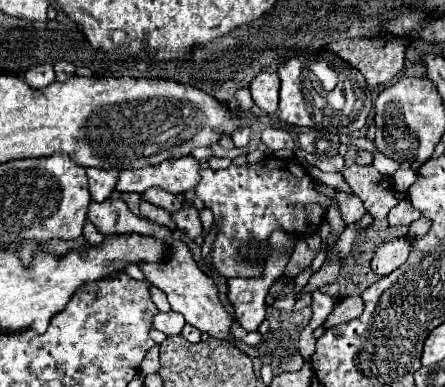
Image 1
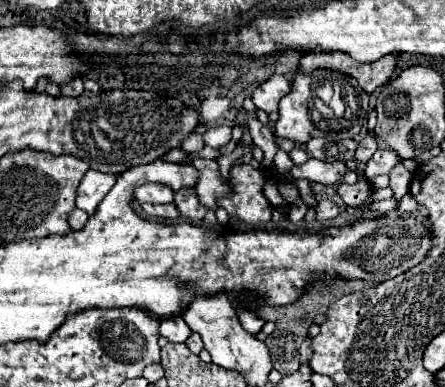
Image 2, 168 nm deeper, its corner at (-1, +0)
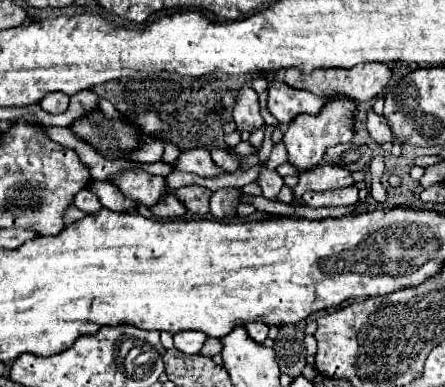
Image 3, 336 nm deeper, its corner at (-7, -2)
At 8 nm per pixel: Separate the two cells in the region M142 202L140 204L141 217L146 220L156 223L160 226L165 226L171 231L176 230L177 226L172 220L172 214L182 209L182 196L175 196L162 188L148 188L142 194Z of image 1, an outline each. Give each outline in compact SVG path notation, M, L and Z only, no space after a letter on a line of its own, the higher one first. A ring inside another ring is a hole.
M158 187L148 188L148 190L142 194L142 197L146 202L154 204L154 206L159 206L159 208L167 210L170 214L175 214L175 212L180 211L183 207L181 203L182 196L175 196Z
M142 199L139 207L141 217L146 218L146 220L152 223L165 226L171 231L176 230L177 226L174 220L172 220L172 214L167 212L167 210L163 210L163 208L159 208L159 206L154 206L154 204L150 204L144 199Z

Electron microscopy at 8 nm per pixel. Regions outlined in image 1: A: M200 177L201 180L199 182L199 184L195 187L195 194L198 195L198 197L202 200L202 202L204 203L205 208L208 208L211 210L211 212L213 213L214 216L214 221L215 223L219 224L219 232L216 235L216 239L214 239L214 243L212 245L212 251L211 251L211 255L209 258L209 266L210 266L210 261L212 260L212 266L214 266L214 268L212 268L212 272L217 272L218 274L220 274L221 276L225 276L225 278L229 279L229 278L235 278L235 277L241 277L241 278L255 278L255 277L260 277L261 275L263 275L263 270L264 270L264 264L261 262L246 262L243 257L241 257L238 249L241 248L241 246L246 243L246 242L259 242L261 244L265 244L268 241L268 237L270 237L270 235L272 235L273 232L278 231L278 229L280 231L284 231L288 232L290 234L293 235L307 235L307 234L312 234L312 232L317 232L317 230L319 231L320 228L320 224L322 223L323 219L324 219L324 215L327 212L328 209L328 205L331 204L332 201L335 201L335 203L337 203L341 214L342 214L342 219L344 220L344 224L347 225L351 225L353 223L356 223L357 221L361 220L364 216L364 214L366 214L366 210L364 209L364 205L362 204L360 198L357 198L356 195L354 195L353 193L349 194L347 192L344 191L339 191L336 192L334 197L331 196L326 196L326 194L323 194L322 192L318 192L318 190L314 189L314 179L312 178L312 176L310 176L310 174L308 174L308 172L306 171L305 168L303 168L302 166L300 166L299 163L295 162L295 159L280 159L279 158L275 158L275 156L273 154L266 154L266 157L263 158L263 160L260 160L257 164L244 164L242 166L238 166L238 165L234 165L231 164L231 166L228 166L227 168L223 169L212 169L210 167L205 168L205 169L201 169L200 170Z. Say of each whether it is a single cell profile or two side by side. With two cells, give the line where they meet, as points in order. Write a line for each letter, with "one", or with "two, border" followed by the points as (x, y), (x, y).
A: one

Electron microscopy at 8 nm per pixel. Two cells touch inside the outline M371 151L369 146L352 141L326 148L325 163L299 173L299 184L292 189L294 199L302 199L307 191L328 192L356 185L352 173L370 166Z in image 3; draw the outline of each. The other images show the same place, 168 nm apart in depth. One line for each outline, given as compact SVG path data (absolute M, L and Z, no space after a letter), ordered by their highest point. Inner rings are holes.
M349 141L326 148L325 163L330 163L349 172L364 171L372 161L372 150L365 144L357 145Z
M330 163L320 164L306 173L299 173L298 176L299 184L292 189L294 199L302 199L303 193L307 191L328 192L356 185L352 172Z

